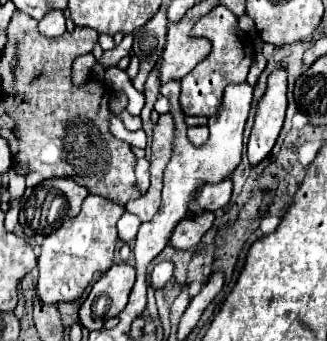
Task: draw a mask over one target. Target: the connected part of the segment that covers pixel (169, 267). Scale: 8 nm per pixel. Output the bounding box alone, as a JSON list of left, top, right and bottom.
[150,262,174,288]

